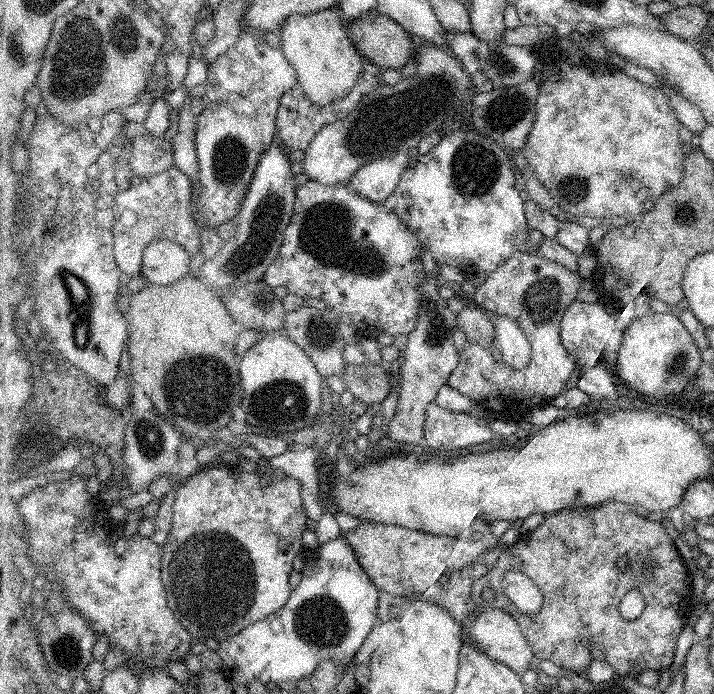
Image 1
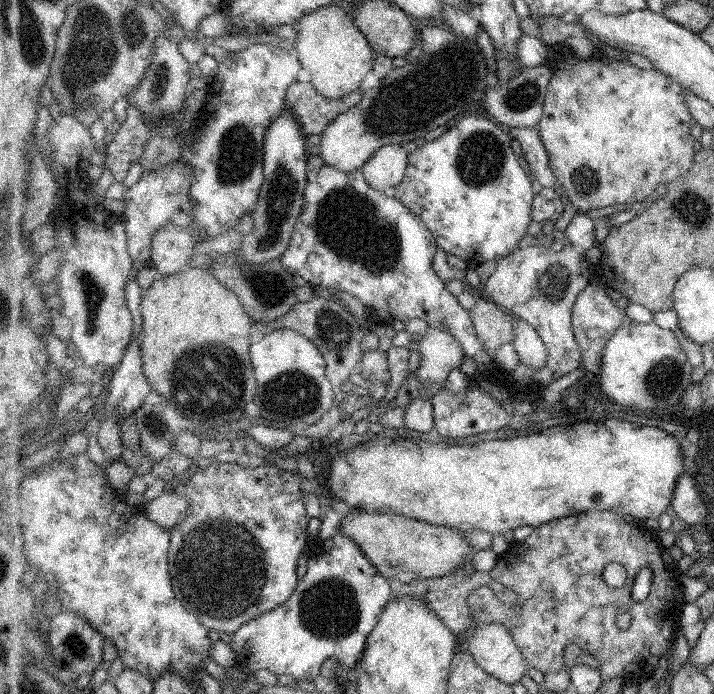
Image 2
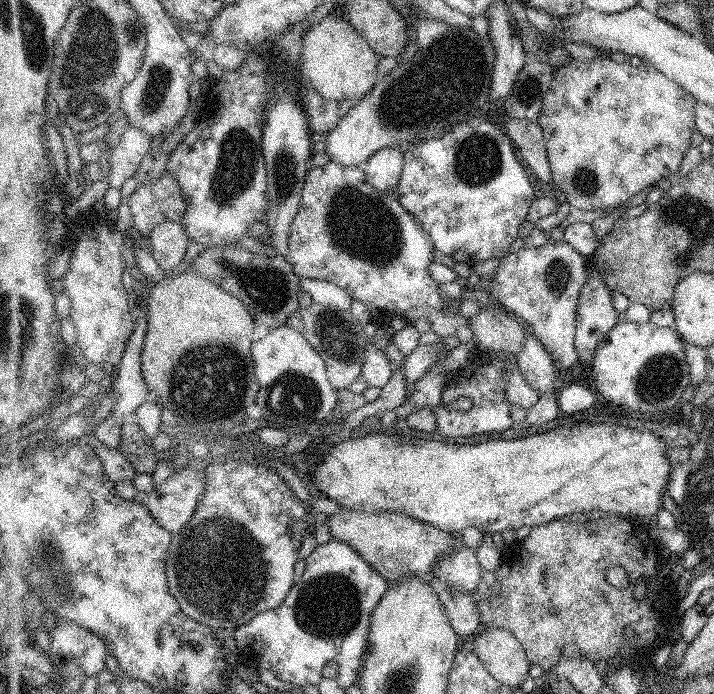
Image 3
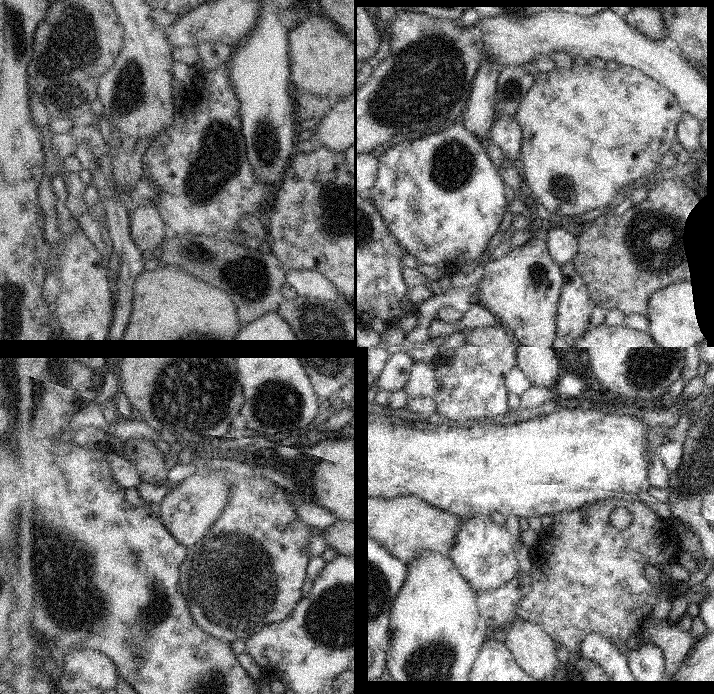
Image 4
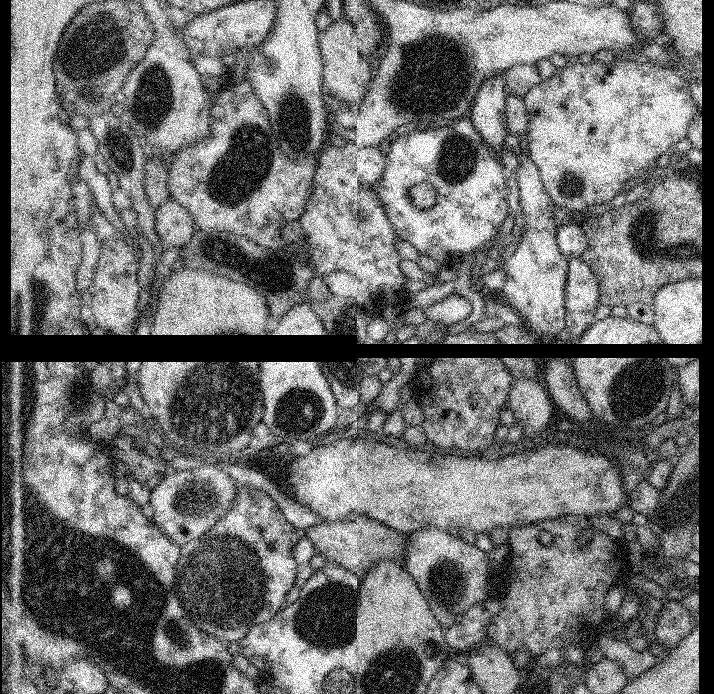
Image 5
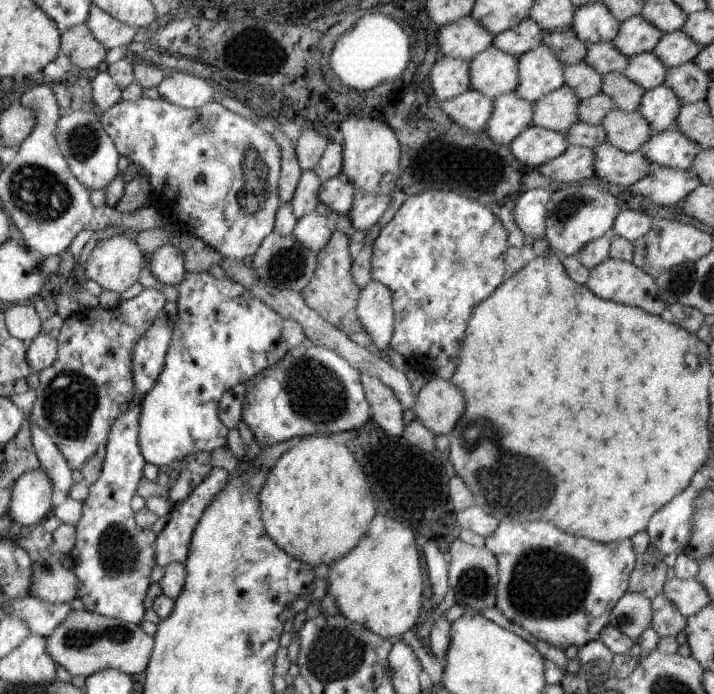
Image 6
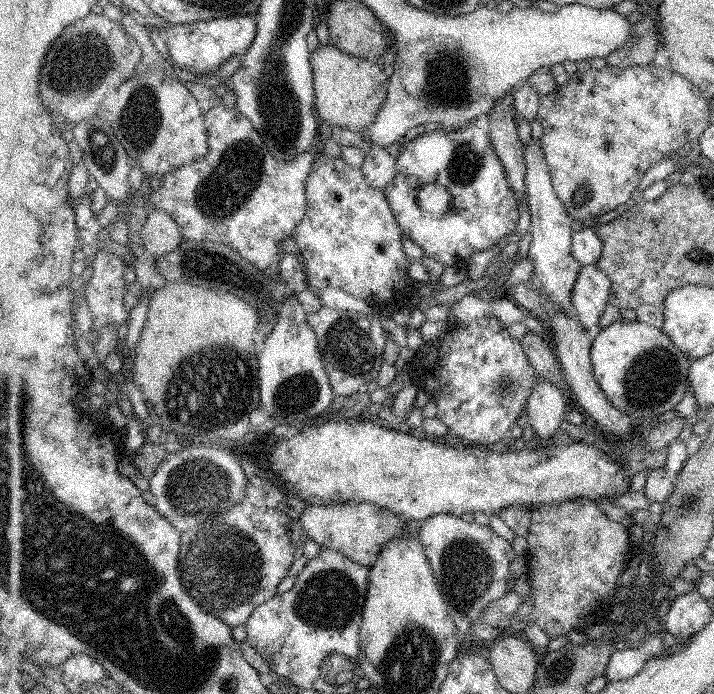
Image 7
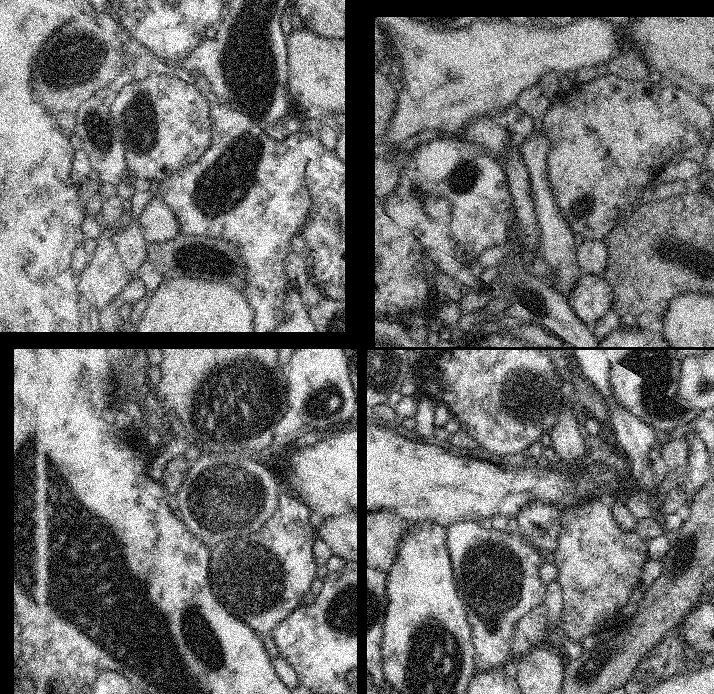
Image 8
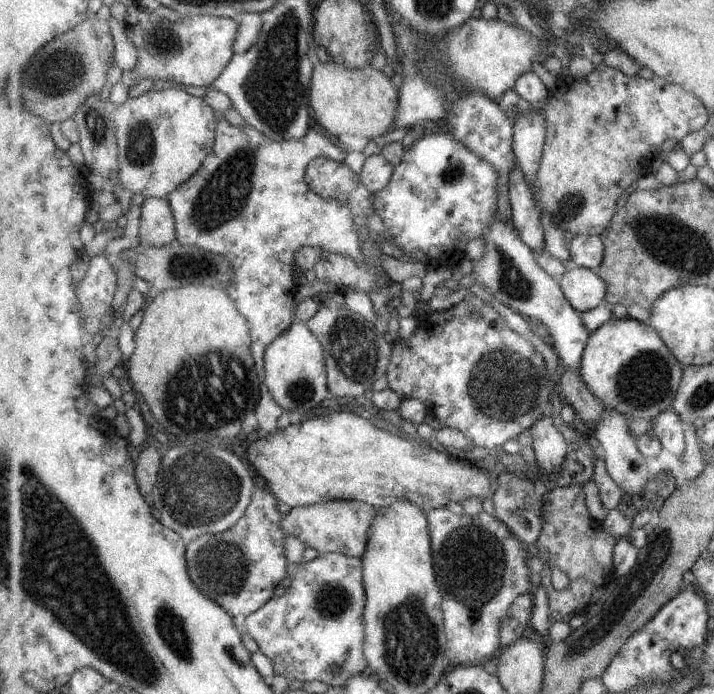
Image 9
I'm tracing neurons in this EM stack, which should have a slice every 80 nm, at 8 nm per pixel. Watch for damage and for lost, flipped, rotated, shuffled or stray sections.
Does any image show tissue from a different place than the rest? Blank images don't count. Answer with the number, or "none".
6

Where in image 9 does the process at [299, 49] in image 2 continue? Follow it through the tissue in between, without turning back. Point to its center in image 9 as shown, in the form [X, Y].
[365, 102]

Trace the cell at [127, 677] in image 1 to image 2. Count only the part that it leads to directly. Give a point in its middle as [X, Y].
[136, 689]

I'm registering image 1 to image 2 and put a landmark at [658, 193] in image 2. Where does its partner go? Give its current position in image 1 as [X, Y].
[649, 204]

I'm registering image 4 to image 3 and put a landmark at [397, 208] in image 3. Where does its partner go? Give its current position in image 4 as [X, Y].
[375, 212]

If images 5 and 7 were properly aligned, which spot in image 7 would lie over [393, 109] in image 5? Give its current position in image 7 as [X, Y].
[406, 113]

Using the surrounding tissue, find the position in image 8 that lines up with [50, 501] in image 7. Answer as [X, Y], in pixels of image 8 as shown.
[77, 511]

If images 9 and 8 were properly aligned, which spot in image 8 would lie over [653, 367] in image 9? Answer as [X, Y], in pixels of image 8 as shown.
[649, 361]

